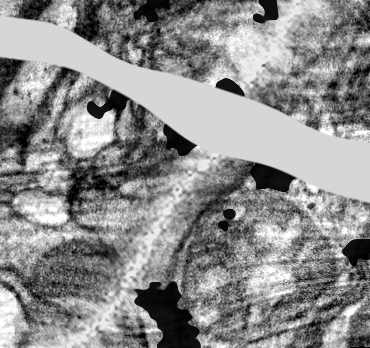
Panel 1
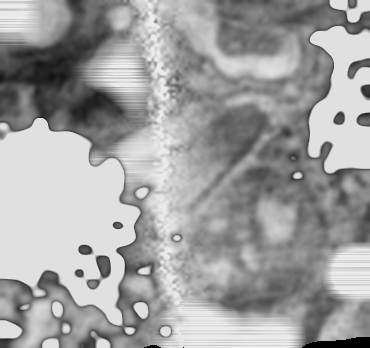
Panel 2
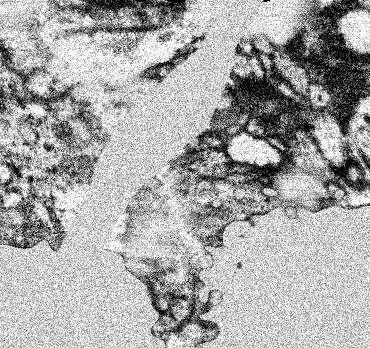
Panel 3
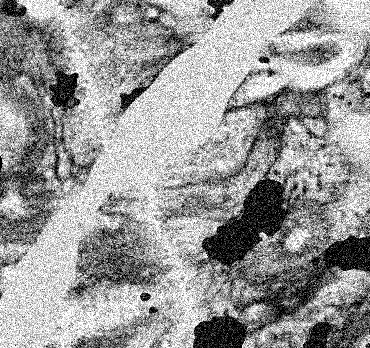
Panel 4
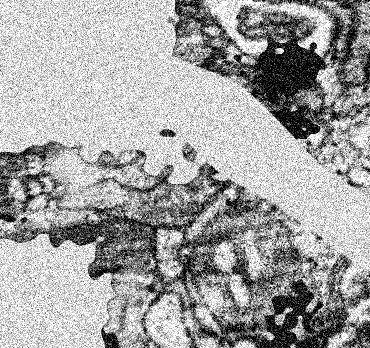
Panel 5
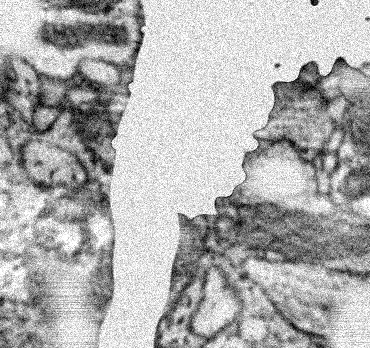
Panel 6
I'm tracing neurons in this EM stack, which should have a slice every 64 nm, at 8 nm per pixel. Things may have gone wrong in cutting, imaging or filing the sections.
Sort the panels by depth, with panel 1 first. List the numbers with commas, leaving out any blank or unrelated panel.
1, 3, 2, 5, 6, 4

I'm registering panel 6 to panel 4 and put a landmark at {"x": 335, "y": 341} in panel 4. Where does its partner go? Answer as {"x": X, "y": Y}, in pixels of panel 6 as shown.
{"x": 3, "y": 345}

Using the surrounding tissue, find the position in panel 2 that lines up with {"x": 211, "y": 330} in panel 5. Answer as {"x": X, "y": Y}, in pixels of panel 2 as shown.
{"x": 216, "y": 298}

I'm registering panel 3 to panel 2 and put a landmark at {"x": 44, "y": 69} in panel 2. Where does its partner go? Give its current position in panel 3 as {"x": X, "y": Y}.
{"x": 348, "y": 77}

